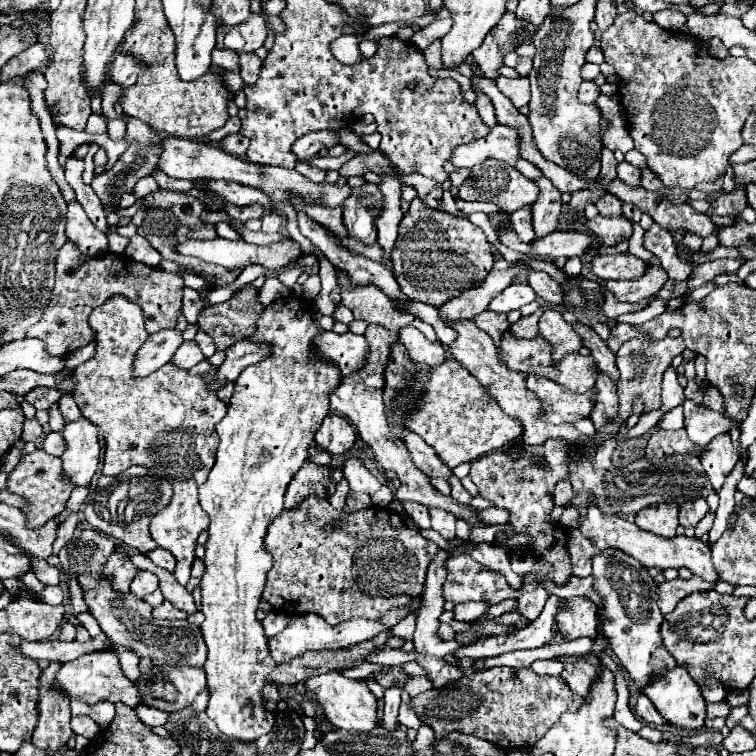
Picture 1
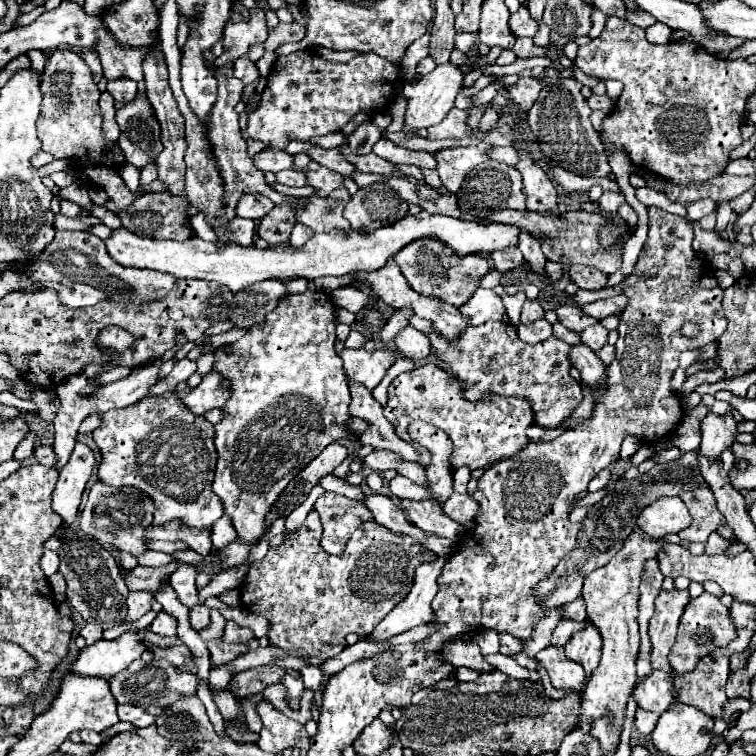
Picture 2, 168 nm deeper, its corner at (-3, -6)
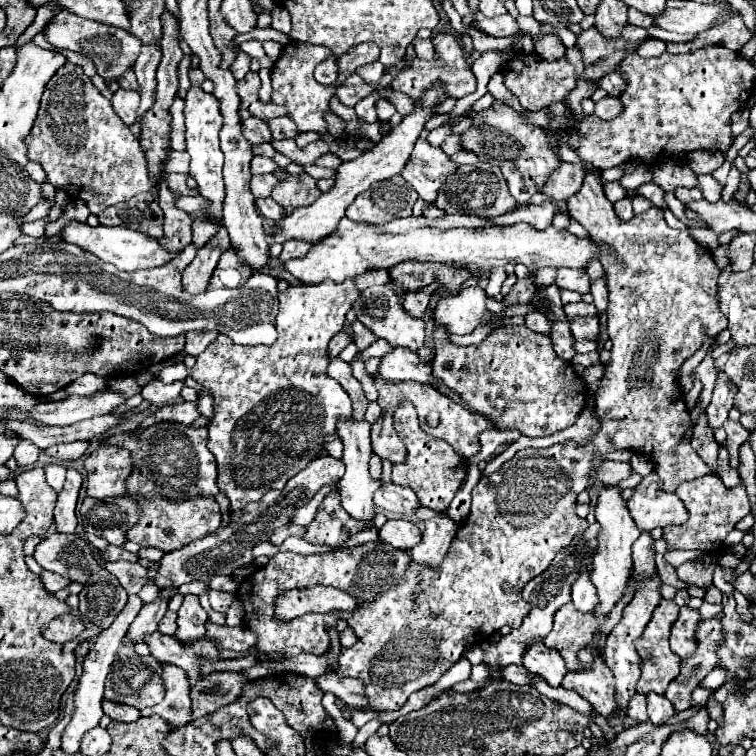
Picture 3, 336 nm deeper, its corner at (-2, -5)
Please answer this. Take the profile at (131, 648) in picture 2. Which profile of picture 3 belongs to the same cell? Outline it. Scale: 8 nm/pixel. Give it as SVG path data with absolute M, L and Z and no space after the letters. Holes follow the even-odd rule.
M167 587L167 589L161 589L159 597L153 601L153 603L147 603L139 615L135 617L135 621L131 623L131 629L127 631L127 635L135 641L135 643L141 643L143 637L147 633L153 633L157 631L157 625L159 621L163 619L165 611L167 611L167 605L171 601L171 597L177 593L177 587Z

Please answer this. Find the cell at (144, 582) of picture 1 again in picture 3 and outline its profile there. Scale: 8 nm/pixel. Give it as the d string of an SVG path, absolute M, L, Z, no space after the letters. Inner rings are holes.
M129 595L129 601L125 605L125 609L117 615L117 619L105 629L101 631L101 635L95 639L95 643L91 645L91 651L87 653L85 661L83 661L83 675L79 679L79 687L75 689L75 711L71 715L71 721L69 725L65 727L63 735L61 735L61 749L67 753L67 755L73 755L79 751L79 743L81 743L81 737L97 727L99 719L103 717L103 711L101 711L101 701L103 701L103 687L105 687L105 677L109 673L109 667L113 663L113 657L115 657L115 651L119 649L119 643L121 643L121 637L127 633L127 627L133 623L133 619L137 617L137 613L141 611L143 607L143 601L139 599L139 595Z

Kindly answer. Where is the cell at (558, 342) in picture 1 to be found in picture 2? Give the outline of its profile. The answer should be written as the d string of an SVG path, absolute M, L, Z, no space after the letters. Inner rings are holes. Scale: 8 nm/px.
M548 320L532 322L532 324L520 324L518 326L518 336L522 342L544 342L552 338L552 324Z

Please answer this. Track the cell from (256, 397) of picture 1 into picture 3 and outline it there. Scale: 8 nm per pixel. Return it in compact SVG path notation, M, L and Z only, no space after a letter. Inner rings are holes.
M323 281L319 285L293 285L279 293L277 331L279 337L273 345L235 345L225 335L219 335L207 351L197 357L191 377L209 389L213 397L213 421L209 425L207 447L217 459L219 475L217 485L229 497L231 509L241 509L251 501L261 499L269 485L285 485L291 475L297 475L311 459L323 453L325 435L335 435L339 419L351 415L351 399L327 377L327 345L343 329L345 315L353 301L359 297L355 281L343 283Z

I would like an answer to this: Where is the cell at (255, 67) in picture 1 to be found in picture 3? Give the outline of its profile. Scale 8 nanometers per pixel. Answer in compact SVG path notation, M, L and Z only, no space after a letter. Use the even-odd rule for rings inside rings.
M239 51L239 55L235 57L235 63L231 63L231 71L235 75L235 79L243 79L249 73L249 61L251 57L243 51Z

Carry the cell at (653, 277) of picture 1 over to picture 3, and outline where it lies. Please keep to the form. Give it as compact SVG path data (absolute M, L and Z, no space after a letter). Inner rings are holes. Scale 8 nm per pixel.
M569 303L563 307L565 309L565 315L567 319L575 319L575 317L587 317L587 315L597 315L597 309L595 305L589 305L589 303Z

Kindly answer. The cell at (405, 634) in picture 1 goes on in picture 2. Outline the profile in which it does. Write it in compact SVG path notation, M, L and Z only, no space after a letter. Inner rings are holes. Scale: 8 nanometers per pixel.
M562 620L562 622L554 628L550 644L552 644L552 646L564 646L564 644L568 642L570 634L576 632L576 630L580 630L580 628L584 628L584 624L576 624L576 622L572 622L572 620Z

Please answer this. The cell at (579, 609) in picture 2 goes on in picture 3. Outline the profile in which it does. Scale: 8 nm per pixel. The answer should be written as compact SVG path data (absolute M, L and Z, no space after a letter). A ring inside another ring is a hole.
M587 571L583 575L579 575L579 579L573 583L571 597L573 597L573 603L575 603L577 611L581 611L581 613L587 613L595 607L595 599L597 599L595 585L591 583Z

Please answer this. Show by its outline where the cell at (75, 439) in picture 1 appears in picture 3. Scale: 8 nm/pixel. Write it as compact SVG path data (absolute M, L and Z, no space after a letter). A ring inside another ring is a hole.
M67 469L67 481L63 491L57 497L57 505L55 505L55 527L57 533L67 533L67 535L75 535L75 527L77 527L77 517L75 517L75 503L77 503L77 495L81 489L81 473L75 469Z

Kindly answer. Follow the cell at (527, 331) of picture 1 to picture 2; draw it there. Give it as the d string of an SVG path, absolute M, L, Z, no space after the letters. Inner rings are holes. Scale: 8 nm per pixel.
M538 300L524 304L524 308L522 308L522 322L524 324L532 324L532 322L542 320L542 318L544 318L544 310L542 310Z

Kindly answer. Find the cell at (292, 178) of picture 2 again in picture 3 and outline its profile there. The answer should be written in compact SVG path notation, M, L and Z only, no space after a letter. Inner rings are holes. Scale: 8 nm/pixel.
M253 175L251 177L251 193L257 197L269 197L271 189L279 183L275 175Z

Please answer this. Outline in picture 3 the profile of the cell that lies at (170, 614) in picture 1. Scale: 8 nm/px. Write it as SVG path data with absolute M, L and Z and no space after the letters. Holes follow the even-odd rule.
M167 611L165 617L159 623L159 631L163 631L165 635L173 635L175 633L175 627L177 627L175 619L177 619L177 613L175 611Z

